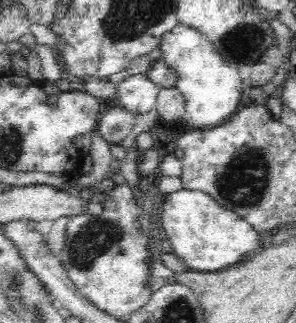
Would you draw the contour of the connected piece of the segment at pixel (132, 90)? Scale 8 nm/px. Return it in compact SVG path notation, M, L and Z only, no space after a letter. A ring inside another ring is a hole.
M147 73L131 75L117 85L120 107L129 110L133 115L147 113L149 109L156 107L161 89L161 85L151 80Z

